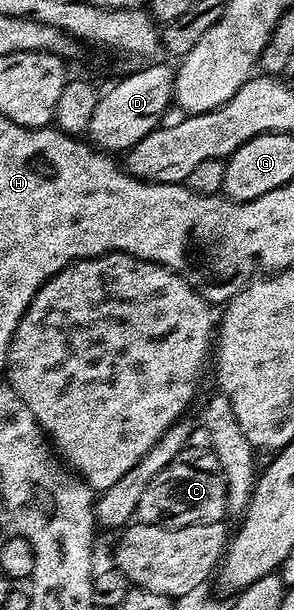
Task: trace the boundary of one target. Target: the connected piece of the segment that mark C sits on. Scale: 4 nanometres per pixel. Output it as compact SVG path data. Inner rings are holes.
M184 451L152 483L148 491L140 495L136 514L137 520L144 525L159 525L165 529L179 529L200 523L216 523L227 516L226 480L220 463L213 453Z

